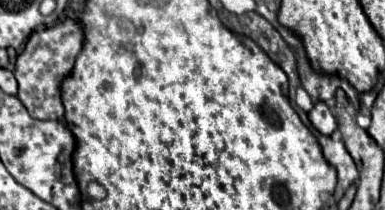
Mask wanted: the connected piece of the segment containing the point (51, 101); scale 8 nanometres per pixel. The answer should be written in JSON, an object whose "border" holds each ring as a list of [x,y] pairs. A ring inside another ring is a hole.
{"border":[[[64,19],[62,23],[46,29],[38,29],[30,35],[24,51],[16,59],[16,81],[18,99],[24,103],[34,119],[62,119],[64,105],[60,97],[62,81],[72,73],[76,55],[84,45],[84,27],[76,19]]]}

